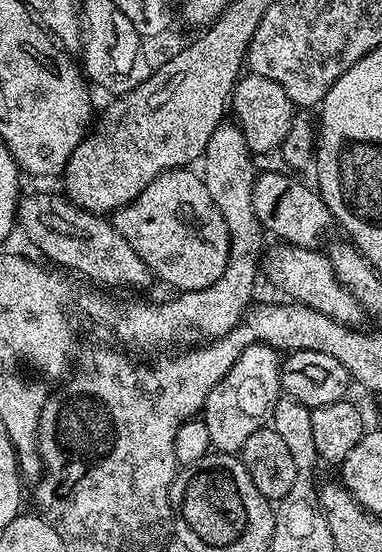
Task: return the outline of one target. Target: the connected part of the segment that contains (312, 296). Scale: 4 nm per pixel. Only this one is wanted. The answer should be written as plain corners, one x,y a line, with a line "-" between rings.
279,244
268,258
266,255
265,274
291,297
288,299
313,308
333,320
344,322
349,327
358,327
359,321
365,318
363,307
344,286
339,285
330,257
326,253
318,254
319,252
308,246

